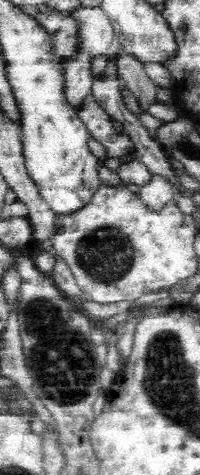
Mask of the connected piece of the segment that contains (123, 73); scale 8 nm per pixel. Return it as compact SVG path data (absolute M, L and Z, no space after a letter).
M125 52L116 54L113 66L122 84L131 90L137 102L143 106L143 113L147 113L148 107L157 101L155 92L158 86L145 73L145 65Z

